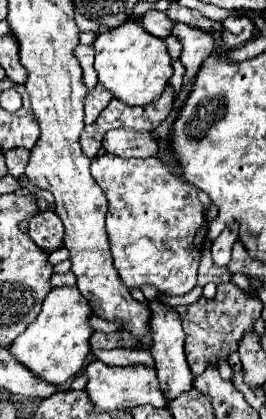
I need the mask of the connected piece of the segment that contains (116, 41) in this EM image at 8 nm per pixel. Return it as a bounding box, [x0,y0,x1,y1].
[93,22,173,106]

